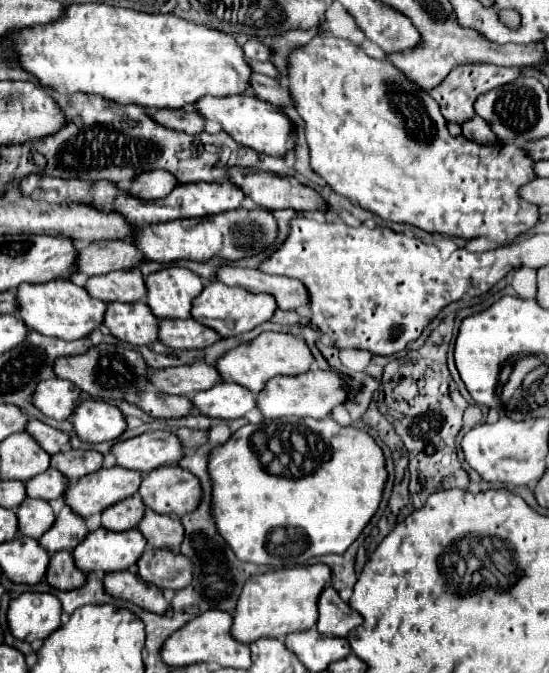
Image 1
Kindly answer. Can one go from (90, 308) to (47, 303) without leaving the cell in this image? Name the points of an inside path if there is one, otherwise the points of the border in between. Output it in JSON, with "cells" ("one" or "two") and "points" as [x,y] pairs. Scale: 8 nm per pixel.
{"cells":"one","points":[[50,305]]}

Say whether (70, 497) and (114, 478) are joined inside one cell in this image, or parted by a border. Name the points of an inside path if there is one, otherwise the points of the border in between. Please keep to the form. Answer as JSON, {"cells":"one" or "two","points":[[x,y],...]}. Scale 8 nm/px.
{"cells":"one","points":[[86,487],[104,484]]}

